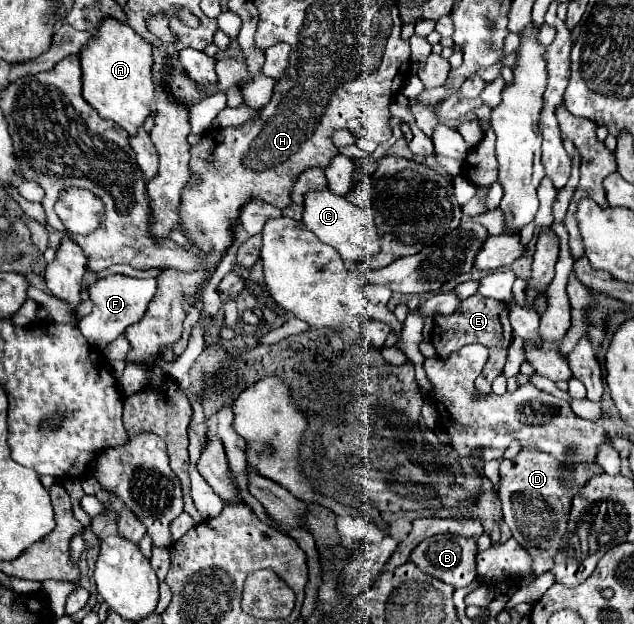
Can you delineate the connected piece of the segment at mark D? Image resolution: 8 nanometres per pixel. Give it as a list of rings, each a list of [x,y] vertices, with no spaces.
[[[522,449],[514,459],[503,459],[498,493],[502,499],[504,521],[512,529],[512,537],[534,557],[534,573],[542,575],[550,571],[552,557],[558,553],[560,539],[566,533],[566,521],[572,505],[572,495],[560,489],[558,461],[538,449]]]

